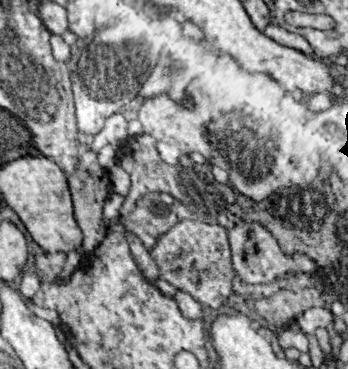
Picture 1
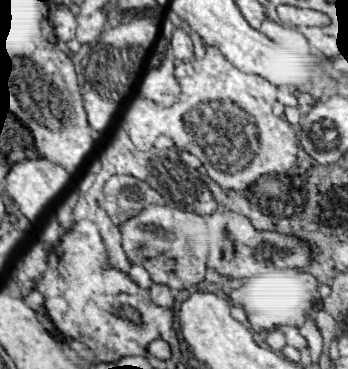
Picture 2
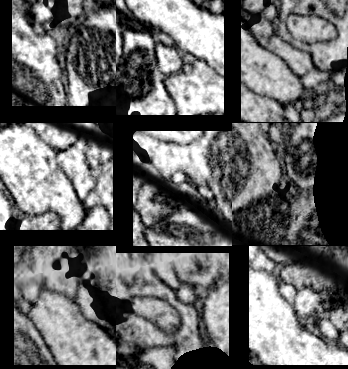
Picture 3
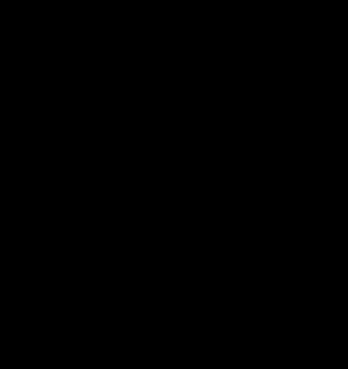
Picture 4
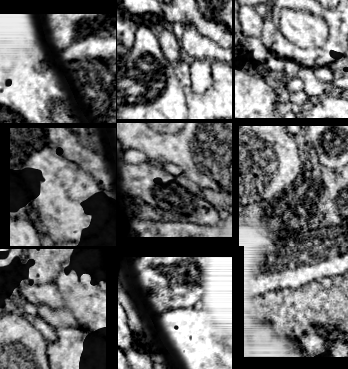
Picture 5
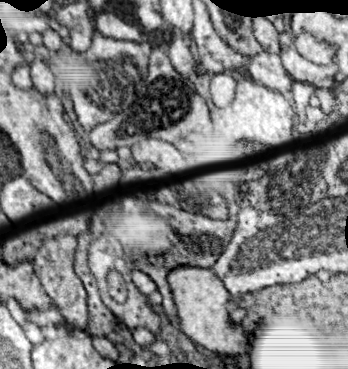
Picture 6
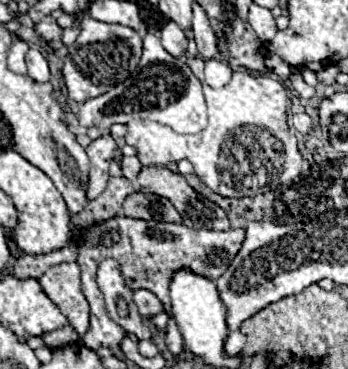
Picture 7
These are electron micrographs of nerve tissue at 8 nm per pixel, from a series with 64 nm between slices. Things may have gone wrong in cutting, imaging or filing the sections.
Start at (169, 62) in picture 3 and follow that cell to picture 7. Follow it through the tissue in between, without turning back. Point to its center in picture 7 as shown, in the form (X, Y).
(174, 40)

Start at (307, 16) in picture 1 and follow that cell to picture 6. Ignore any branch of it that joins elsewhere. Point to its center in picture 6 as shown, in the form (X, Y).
(307, 46)

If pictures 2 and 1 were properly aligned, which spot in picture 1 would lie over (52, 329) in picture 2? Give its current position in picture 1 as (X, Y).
(71, 341)

